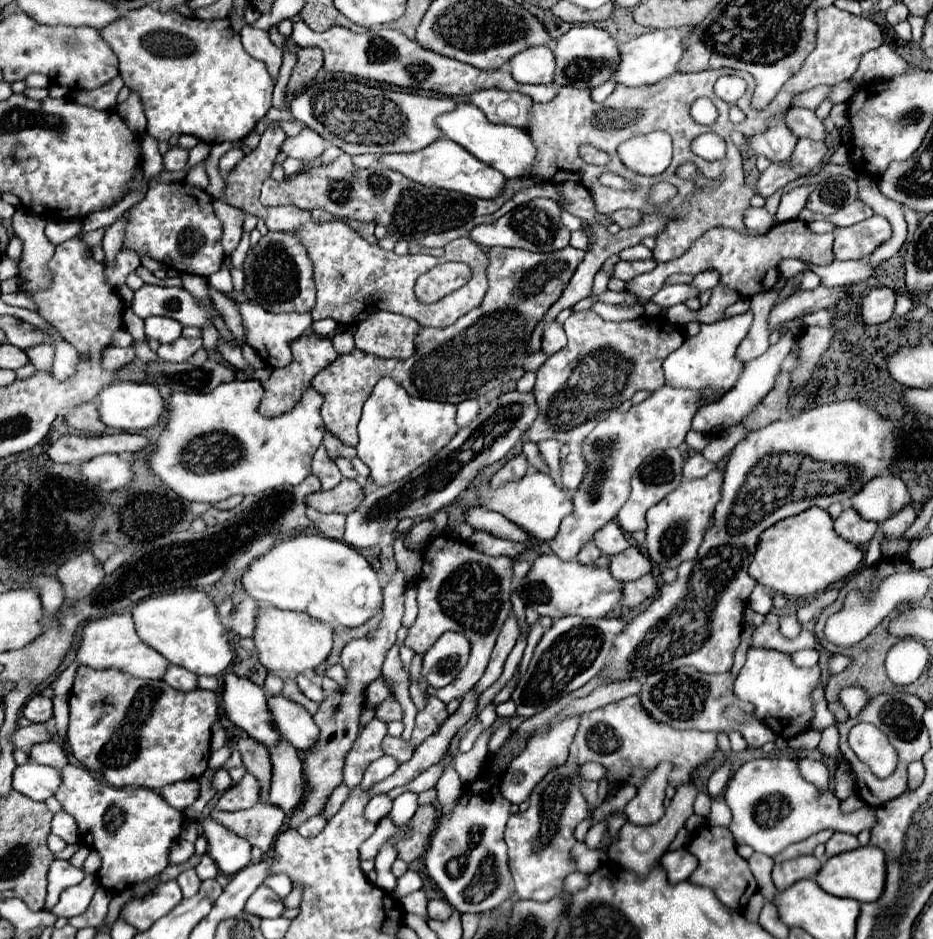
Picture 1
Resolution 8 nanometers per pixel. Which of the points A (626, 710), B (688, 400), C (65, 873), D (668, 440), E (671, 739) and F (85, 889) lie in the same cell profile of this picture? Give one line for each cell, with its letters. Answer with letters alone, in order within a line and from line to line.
A E
B D
C
F

